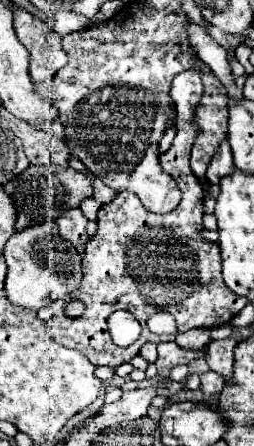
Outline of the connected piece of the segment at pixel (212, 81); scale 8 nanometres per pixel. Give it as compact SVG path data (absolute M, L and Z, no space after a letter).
M206 67L202 81L204 81L204 99L196 107L196 123L200 127L200 135L194 141L191 150L190 165L198 179L206 177L206 167L214 157L220 141L226 137L226 121L228 121L228 107L226 95L214 77L214 73Z

